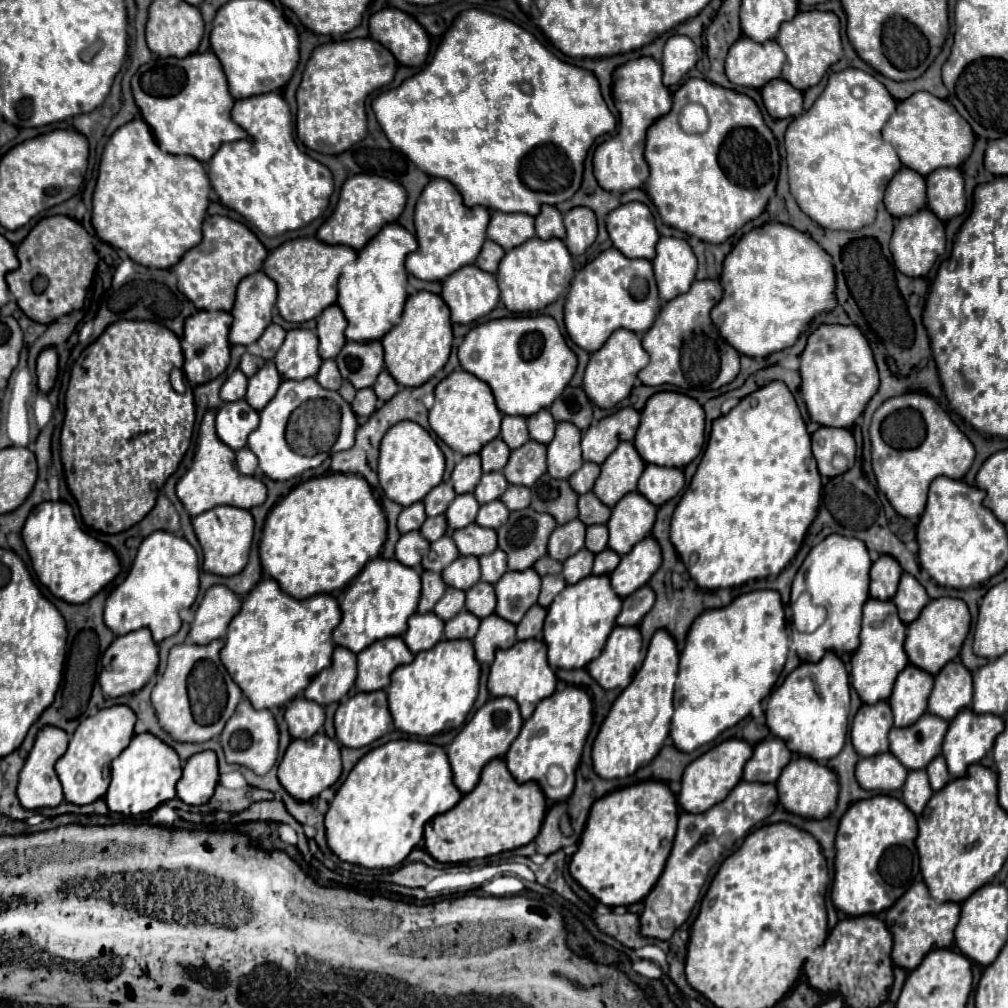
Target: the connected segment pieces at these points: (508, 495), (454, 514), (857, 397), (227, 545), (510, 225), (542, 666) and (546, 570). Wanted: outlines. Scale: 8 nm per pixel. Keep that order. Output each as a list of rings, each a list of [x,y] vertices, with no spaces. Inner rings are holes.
[[[509,485],[507,491],[501,495],[501,501],[511,511],[519,511],[519,509],[525,509],[529,505],[531,491],[529,491],[529,487],[523,487],[523,485]]]
[[[473,493],[457,495],[453,499],[453,503],[449,505],[449,509],[445,511],[447,523],[449,523],[449,531],[453,531],[455,527],[465,527],[465,525],[473,523],[475,515],[477,515],[477,509],[479,509],[479,503],[477,503]]]
[[[821,325],[809,335],[799,359],[801,393],[811,419],[825,427],[851,427],[863,413],[865,403],[879,389],[879,373],[873,361],[873,351],[861,329],[855,325]],[[849,375],[855,375],[857,379],[849,379]]]
[[[217,505],[197,517],[193,517],[193,529],[203,549],[203,569],[215,575],[235,575],[249,559],[249,549],[253,541],[253,515],[247,509]]]
[[[493,211],[487,227],[487,237],[509,251],[511,247],[517,247],[535,237],[535,219],[525,213]]]
[[[525,639],[517,641],[513,647],[497,651],[495,661],[489,673],[489,693],[493,697],[511,697],[519,703],[523,719],[529,719],[541,699],[555,691],[557,677],[555,671],[547,663],[547,645],[539,639]]]
[[[545,555],[543,559],[539,559],[535,565],[533,565],[533,569],[543,577],[543,575],[559,575],[561,573],[561,563],[559,561],[555,561],[555,559],[551,559],[549,555]]]

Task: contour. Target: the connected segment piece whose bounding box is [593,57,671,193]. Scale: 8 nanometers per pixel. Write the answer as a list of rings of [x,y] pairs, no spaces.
[[[637,57],[613,71],[613,97],[619,111],[619,129],[595,147],[593,171],[603,189],[625,193],[641,187],[649,175],[649,165],[643,157],[645,131],[657,117],[671,109],[671,93],[661,83],[661,65],[653,57]]]

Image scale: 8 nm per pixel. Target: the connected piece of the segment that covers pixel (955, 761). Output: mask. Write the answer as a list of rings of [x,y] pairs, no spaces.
[[[965,707],[963,711],[959,711],[959,715],[955,719],[951,719],[949,731],[943,741],[943,755],[947,759],[947,767],[949,767],[951,775],[959,777],[959,775],[963,775],[963,771],[967,771],[967,767],[971,763],[979,763],[981,757],[993,747],[995,737],[1003,729],[1005,729],[1005,723],[1003,723],[1003,717],[999,717],[999,715],[993,715],[993,713],[979,715],[971,707]]]

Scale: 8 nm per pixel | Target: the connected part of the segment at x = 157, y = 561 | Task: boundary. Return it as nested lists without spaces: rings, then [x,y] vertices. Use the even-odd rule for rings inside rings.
[[[155,531],[149,537],[143,539],[143,543],[137,549],[137,555],[133,559],[131,571],[125,577],[125,581],[107,597],[105,601],[105,623],[115,631],[115,635],[125,635],[127,631],[137,631],[141,627],[149,627],[153,633],[153,639],[161,643],[163,639],[175,635],[181,627],[179,613],[183,609],[189,609],[195,603],[199,591],[199,559],[195,549],[189,545],[185,537],[177,537],[169,531]]]

